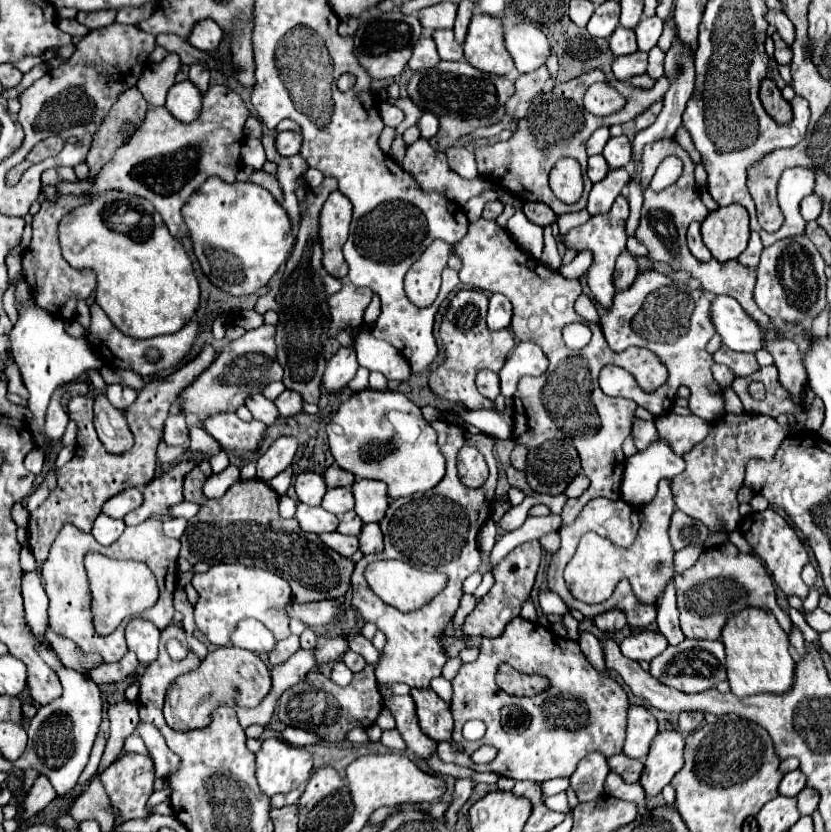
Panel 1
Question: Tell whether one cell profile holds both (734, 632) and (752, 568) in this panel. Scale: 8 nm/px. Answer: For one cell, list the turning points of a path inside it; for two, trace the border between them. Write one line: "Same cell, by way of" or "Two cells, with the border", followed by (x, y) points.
Two cells, with the border (720, 639), (729, 615), (740, 611), (742, 606), (745, 605), (770, 609), (770, 612), (773, 612), (777, 618), (779, 625), (789, 634)

